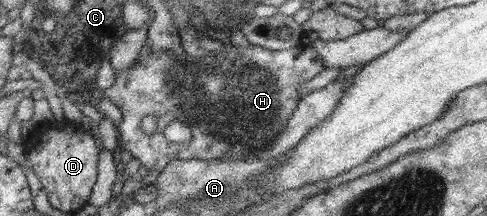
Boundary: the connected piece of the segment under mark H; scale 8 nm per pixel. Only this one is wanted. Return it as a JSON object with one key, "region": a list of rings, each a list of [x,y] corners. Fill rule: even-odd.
{"region":[[[230,37],[227,40],[227,44],[222,43],[223,48],[219,52],[213,52],[210,57],[201,57],[199,60],[187,57],[184,64],[173,58],[173,52],[153,48],[147,41],[149,50],[143,49],[138,59],[121,73],[115,74],[113,84],[100,93],[100,96],[106,97],[105,100],[115,104],[122,114],[122,120],[116,129],[119,131],[119,150],[127,150],[148,172],[159,172],[175,156],[185,160],[246,160],[249,154],[267,148],[273,138],[277,138],[277,134],[285,128],[291,112],[295,110],[300,97],[297,88],[323,70],[321,57],[308,40],[303,45],[297,44],[276,51],[250,43],[247,47],[237,46],[231,43]],[[143,116],[152,116],[155,119],[155,130],[149,135],[141,131],[139,125]],[[173,120],[189,127],[191,140],[175,144],[164,137],[163,129]]]}

